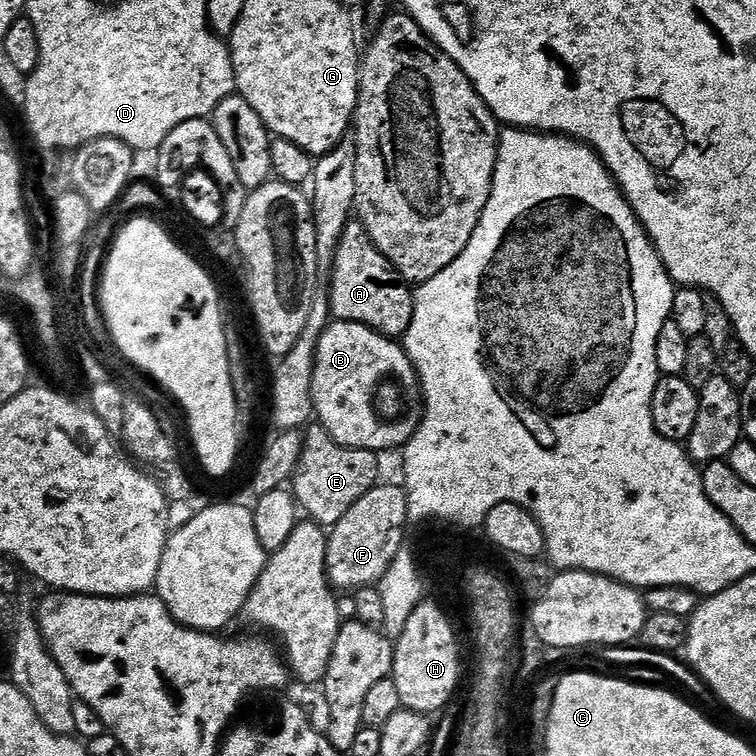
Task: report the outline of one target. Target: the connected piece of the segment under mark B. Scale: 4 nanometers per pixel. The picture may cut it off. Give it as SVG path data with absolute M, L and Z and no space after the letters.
M336 320L329 323L317 344L315 364L313 366L312 398L315 404L315 415L320 418L323 431L332 439L347 448L365 448L382 454L386 448L399 449L411 439L413 425L405 422L385 422L376 412L375 396L380 384L393 376L412 376L412 361L409 360L404 348L395 339L381 336L365 324L352 324L348 320Z

